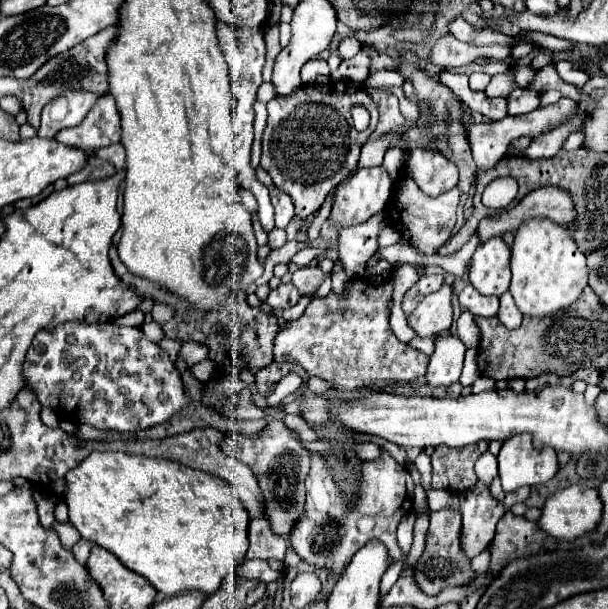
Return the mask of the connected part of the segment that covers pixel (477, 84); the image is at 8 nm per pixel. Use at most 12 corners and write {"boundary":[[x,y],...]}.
{"boundary":[[471,73],[469,87],[473,91],[483,91],[489,85],[491,75]]}

